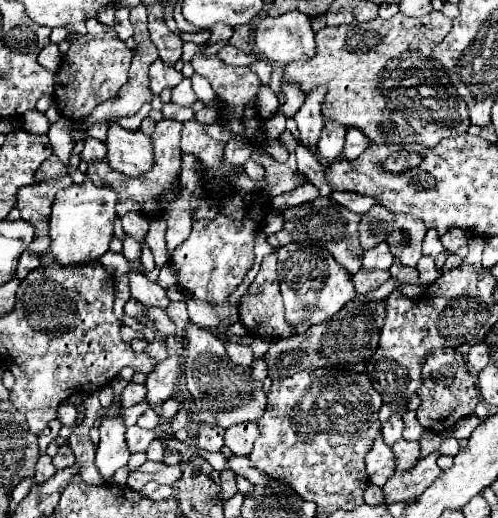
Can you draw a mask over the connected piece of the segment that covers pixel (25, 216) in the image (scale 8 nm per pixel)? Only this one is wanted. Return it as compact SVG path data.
M61 177L57 181L43 181L25 185L17 193L17 209L21 211L21 219L35 227L35 239L27 247L33 255L41 255L47 251L49 237L47 237L47 217L51 213L51 201L59 189L69 187L73 181L71 177Z

